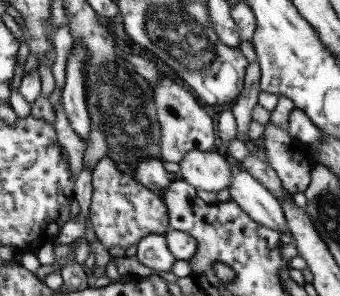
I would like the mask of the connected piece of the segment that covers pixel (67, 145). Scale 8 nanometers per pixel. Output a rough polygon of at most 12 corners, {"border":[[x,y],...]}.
{"border":[[61,96],[53,111],[56,141],[66,152],[70,176],[83,168],[86,142],[72,130]]}

